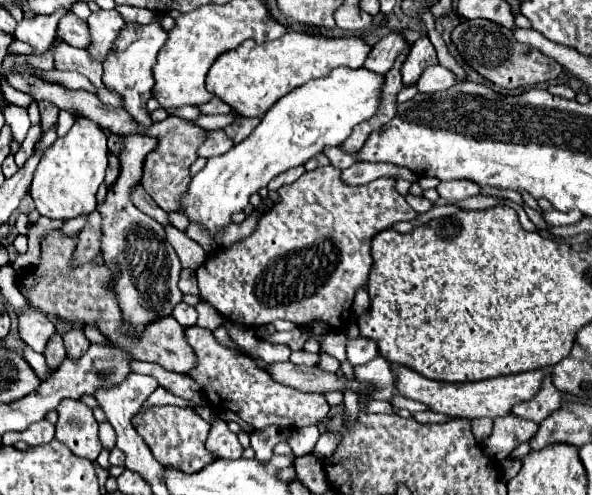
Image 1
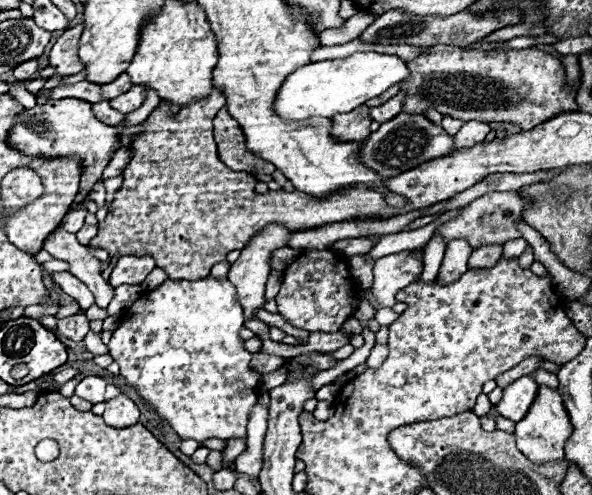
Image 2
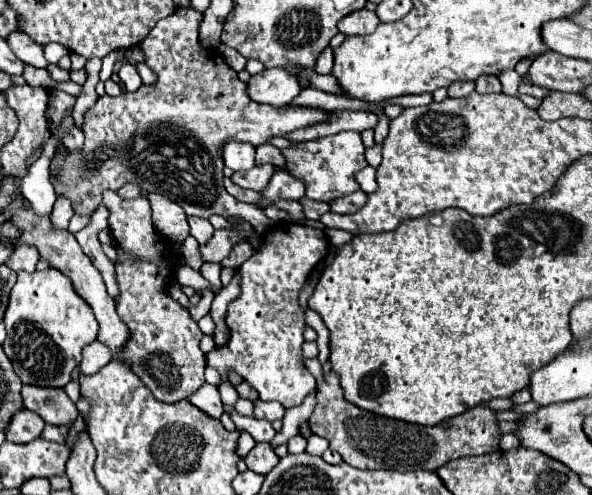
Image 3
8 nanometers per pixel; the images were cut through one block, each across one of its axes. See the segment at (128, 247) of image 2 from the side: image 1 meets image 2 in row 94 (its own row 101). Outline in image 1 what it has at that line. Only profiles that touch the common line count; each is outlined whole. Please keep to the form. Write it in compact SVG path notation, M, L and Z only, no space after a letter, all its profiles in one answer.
M216 96L212 98L212 102L210 102L210 104L200 106L198 110L200 110L200 114L228 114L228 112L230 112L230 108L226 106L226 102L218 100Z

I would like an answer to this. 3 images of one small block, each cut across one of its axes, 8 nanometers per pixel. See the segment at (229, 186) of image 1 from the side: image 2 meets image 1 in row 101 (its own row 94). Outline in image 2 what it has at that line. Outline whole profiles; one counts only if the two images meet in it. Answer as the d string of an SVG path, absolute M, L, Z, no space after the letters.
M354 52L346 58L314 62L306 68L298 68L298 72L292 72L286 84L282 84L282 92L276 96L274 108L280 112L280 116L288 116L288 120L306 120L312 116L332 118L358 108L374 96L380 96L390 86L404 82L408 76L410 70L406 60L396 54Z

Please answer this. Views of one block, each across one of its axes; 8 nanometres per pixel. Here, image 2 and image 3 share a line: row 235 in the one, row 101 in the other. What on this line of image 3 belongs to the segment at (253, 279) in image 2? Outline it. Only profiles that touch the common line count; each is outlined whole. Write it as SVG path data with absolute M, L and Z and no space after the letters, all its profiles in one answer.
M268 68L248 82L250 98L256 102L270 104L270 106L286 106L302 92L302 84L298 76L290 74L284 68Z

